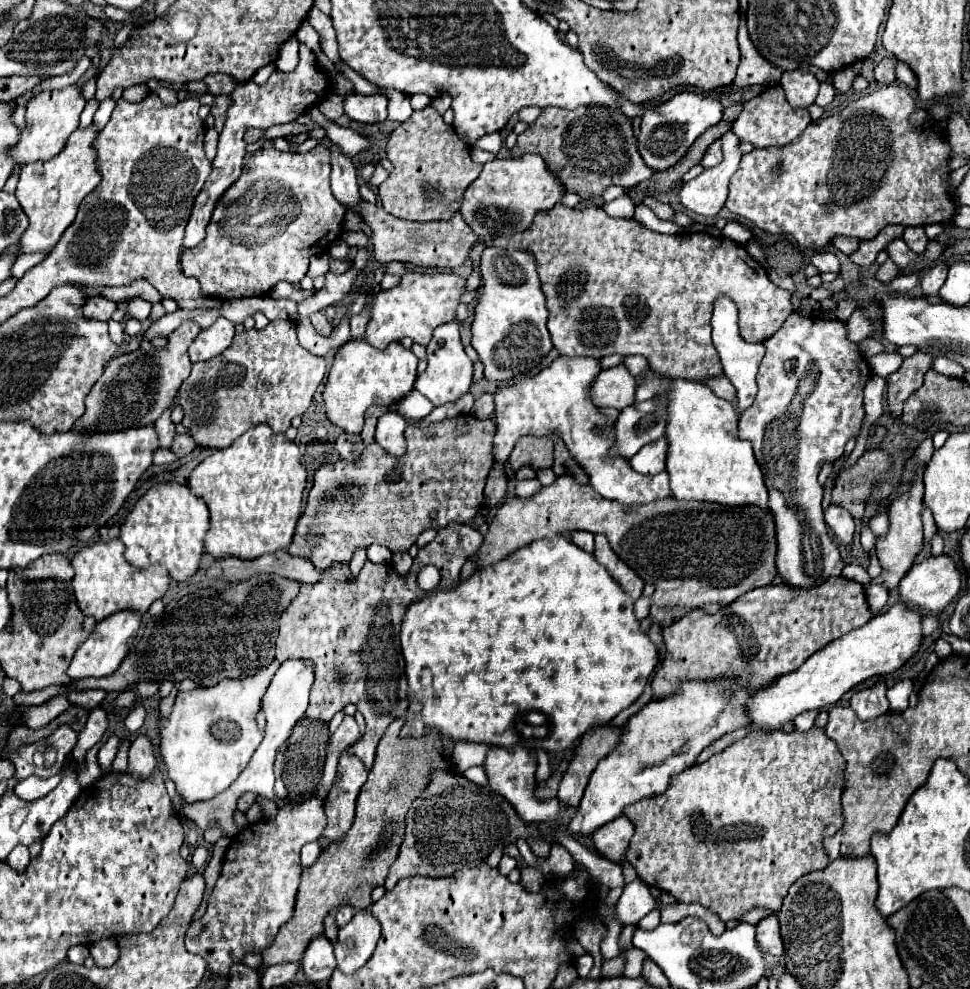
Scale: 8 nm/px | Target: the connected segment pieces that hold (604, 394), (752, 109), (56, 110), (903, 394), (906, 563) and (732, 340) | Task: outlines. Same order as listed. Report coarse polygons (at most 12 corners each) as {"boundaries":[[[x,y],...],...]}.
{"boundaries":[[[624,365],[600,371],[598,407],[634,405],[636,379]],[[776,85],[744,103],[732,131],[754,147],[784,147],[810,123]],[[76,85],[28,101],[28,127],[10,151],[18,165],[56,157],[78,129]],[[916,351],[886,379],[888,411],[902,403],[924,383],[934,357]],[[922,467],[890,505],[888,533],[876,539],[882,573],[898,587],[924,547]],[[718,297],[712,341],[736,387],[736,409],[756,395],[762,345],[742,341],[738,309]]]}

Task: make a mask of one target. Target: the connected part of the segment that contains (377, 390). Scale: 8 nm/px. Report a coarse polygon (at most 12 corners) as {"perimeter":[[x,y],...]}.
{"perimeter":[[364,339],[340,347],[324,387],[326,417],[360,433],[370,405],[416,383],[414,353]]}

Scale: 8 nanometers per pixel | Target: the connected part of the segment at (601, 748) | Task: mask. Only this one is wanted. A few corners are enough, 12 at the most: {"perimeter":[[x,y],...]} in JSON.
{"perimeter":[[622,727],[588,731],[558,787],[558,799],[580,805],[592,771]]}

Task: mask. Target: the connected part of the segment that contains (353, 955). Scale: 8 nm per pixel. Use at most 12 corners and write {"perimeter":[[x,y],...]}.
{"perimeter":[[358,911],[338,931],[338,969],[354,973],[372,957],[378,919]]}

